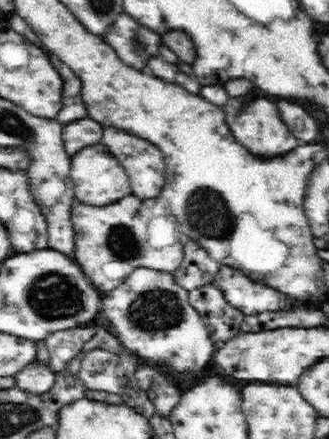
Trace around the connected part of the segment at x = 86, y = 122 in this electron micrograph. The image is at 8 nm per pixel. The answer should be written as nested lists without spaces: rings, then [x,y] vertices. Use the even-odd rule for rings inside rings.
[[[88,117],[65,124],[62,127],[61,138],[64,151],[68,154],[70,161],[85,147],[96,145],[96,143],[100,144],[104,129],[104,125],[88,119]]]

